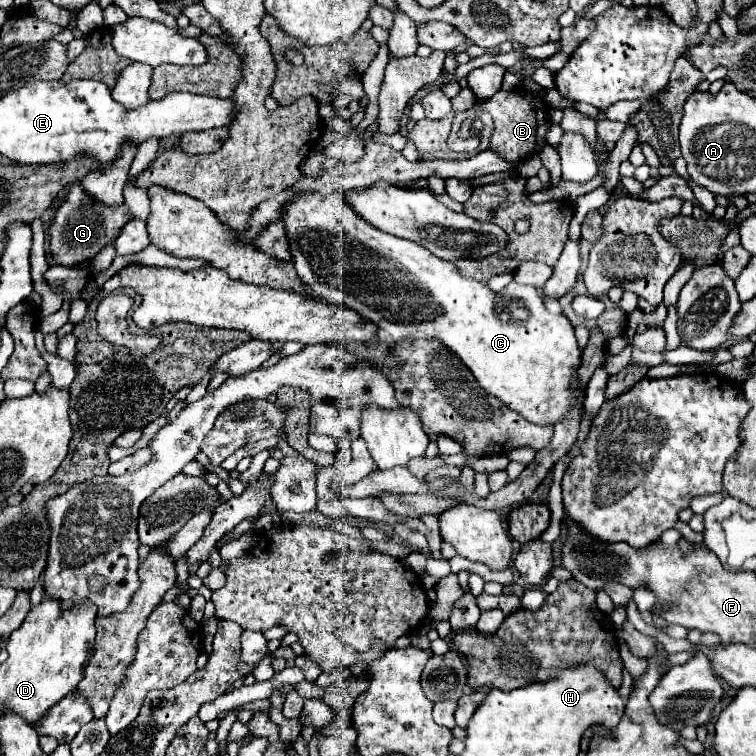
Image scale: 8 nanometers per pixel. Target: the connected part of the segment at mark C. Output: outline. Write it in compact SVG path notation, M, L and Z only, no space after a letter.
M296 192L292 200L284 204L280 216L296 272L312 294L330 304L356 310L376 324L378 330L386 332L392 342L420 338L440 342L458 356L462 364L468 364L468 370L486 392L498 396L504 404L510 404L510 408L520 412L526 420L532 420L534 424L554 424L556 420L562 420L564 412L568 412L574 402L572 390L576 386L576 368L580 366L582 356L570 320L564 314L550 314L534 286L510 282L502 292L494 292L488 284L462 276L454 262L434 256L412 240L374 228L344 202L344 196L348 196L348 192Z

